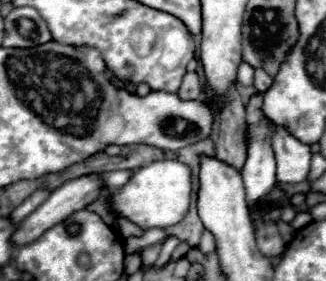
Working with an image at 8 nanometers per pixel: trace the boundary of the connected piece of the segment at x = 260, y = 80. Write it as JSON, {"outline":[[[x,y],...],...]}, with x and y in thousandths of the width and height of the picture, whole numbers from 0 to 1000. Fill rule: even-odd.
{"outline":[[[791,246],[791,253],[779,260],[779,317],[785,317],[791,331],[816,331],[828,310],[834,310],[834,274],[822,274],[804,246]]]}

